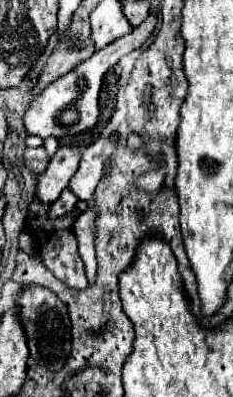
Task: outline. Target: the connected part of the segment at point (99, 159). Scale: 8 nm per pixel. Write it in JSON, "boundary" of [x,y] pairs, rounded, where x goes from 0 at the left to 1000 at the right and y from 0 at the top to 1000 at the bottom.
{"boundary":[[[433,343],[391,368],[365,373],[339,428],[296,458],[296,474],[322,484],[339,504],[391,504],[399,484],[442,443],[451,413],[468,413],[468,398],[494,388],[502,373],[502,343]]]}

